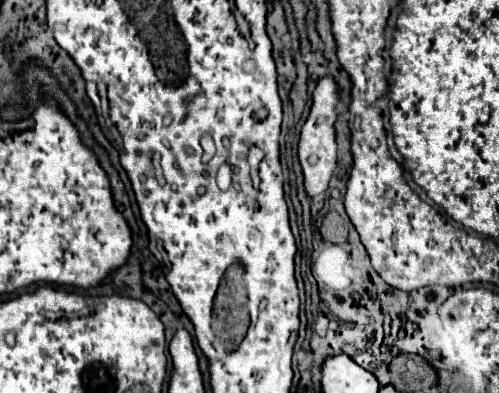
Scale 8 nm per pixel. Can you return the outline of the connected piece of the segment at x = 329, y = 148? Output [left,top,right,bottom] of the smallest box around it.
[298,76,336,198]

